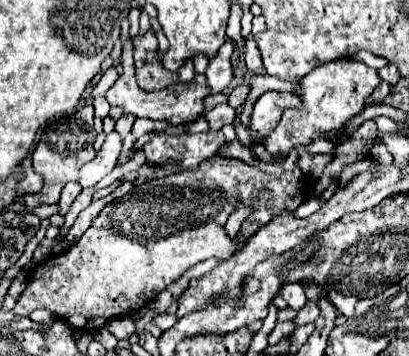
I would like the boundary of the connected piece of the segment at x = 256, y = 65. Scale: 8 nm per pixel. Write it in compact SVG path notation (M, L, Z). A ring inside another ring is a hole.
M247 40L247 44L245 44L245 64L255 74L267 74L263 60L261 60L261 52L259 52L255 40Z

